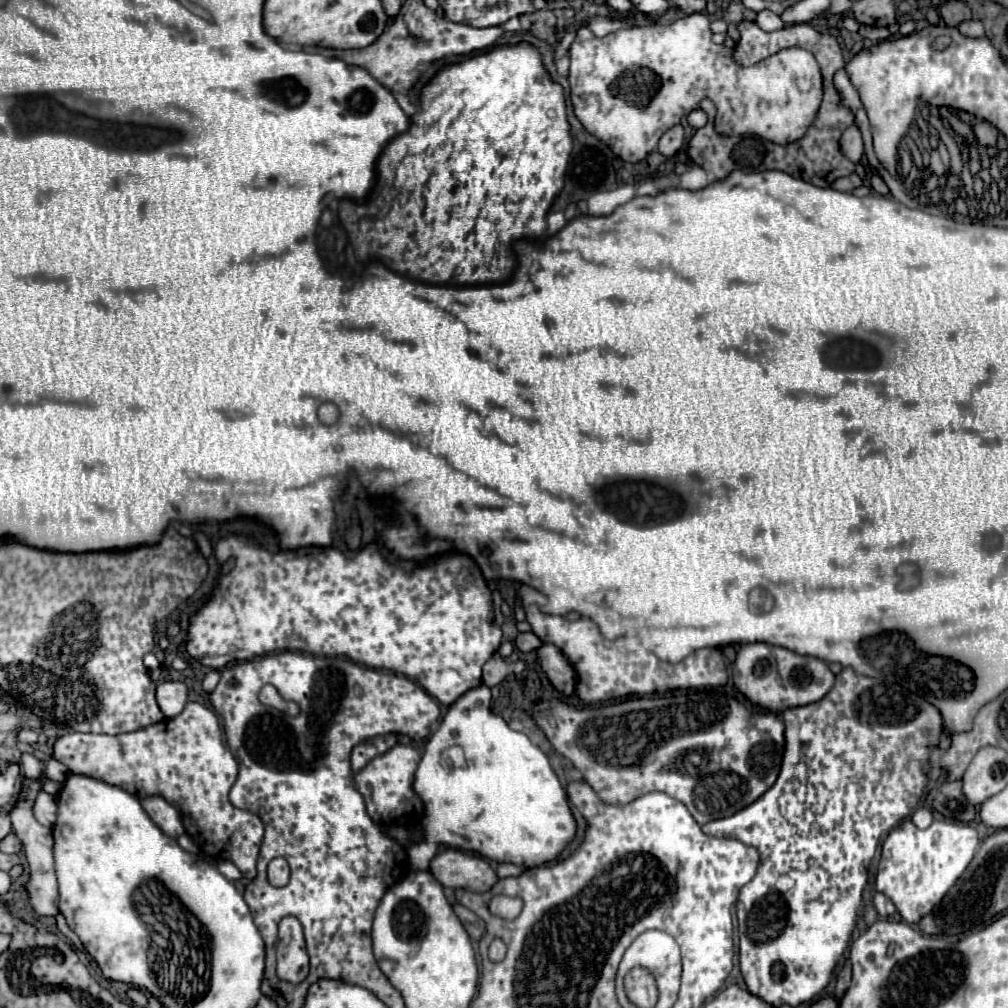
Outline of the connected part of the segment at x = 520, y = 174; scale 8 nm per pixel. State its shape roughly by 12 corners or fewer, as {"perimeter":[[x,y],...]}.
{"perimeter":[[529,41],[445,65],[339,219],[357,257],[503,283],[573,149]]}

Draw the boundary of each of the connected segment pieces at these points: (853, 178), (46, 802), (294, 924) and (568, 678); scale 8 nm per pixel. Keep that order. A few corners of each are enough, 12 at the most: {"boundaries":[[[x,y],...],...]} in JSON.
{"boundaries":[[[857,173],[837,179],[831,187],[853,191],[863,181]],[[41,791],[33,805],[35,819],[53,827],[57,799]],[[279,923],[277,977],[301,983],[309,973],[303,927]],[[547,643],[541,667],[565,697],[575,693],[577,671],[565,653]]]}

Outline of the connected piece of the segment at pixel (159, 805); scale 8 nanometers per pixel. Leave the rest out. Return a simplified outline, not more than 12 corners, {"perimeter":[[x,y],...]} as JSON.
{"perimeter":[[157,795],[141,799],[165,835],[185,833],[177,809]]}

